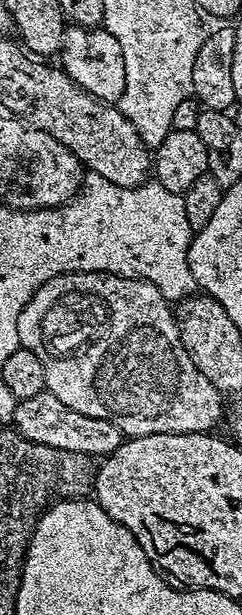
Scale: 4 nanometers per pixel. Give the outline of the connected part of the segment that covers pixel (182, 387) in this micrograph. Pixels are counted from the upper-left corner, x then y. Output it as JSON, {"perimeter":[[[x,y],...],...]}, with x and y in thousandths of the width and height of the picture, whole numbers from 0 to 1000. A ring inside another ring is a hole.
{"perimeter":[[[438,442],[240,446],[219,455],[169,462],[169,468],[153,468],[153,475],[120,488],[120,494],[103,494],[70,520],[70,540],[83,564],[136,572],[136,579],[153,579],[153,585],[169,585],[174,595],[186,597],[198,637],[236,644],[252,657],[302,663],[302,670],[335,670],[335,676],[401,676],[401,683],[450,683],[483,689],[508,707],[545,712],[620,706],[818,706],[893,698],[888,691],[905,686],[905,652],[913,652],[905,634],[880,631],[880,624],[864,624],[864,618],[847,618],[847,611],[814,605],[814,592],[781,585],[781,572],[764,572],[764,559],[748,559],[740,528],[723,525],[711,493],[694,491],[682,481],[665,481],[665,475],[649,475],[628,459],[603,459],[595,452],[512,452],[500,446]]]}

